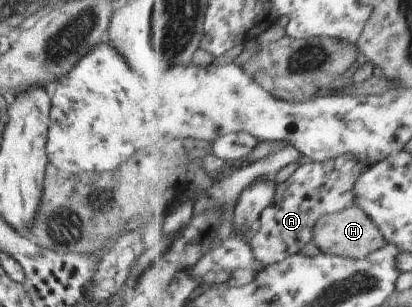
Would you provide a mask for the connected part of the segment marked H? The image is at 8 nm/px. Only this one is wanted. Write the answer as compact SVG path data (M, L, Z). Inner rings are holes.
M354 203L338 213L322 218L315 229L315 242L327 254L366 259L376 250L382 249L388 243L388 239L368 212L364 211L358 203Z

